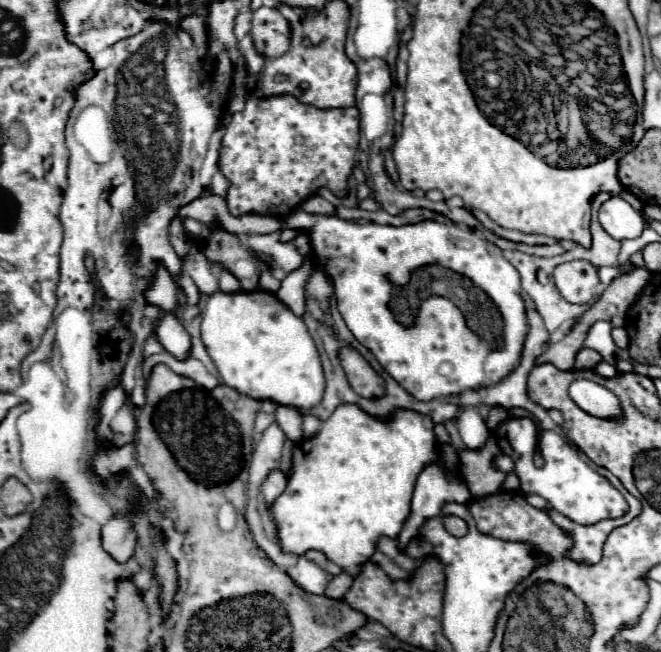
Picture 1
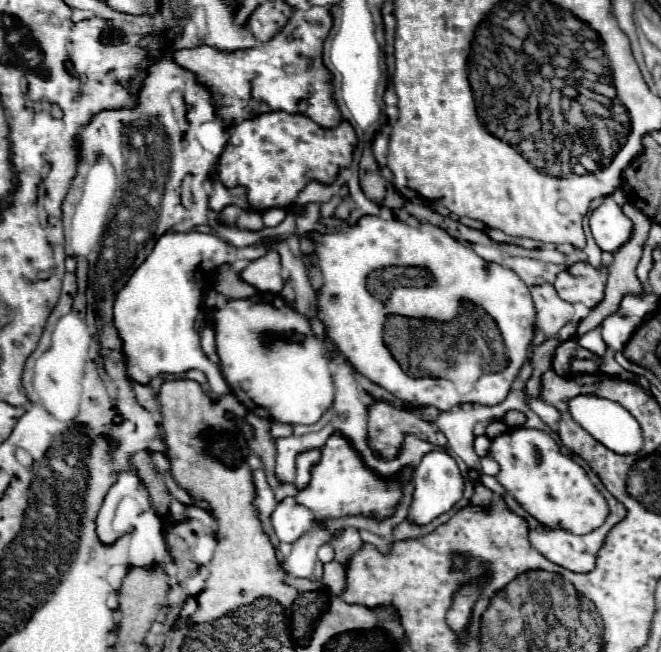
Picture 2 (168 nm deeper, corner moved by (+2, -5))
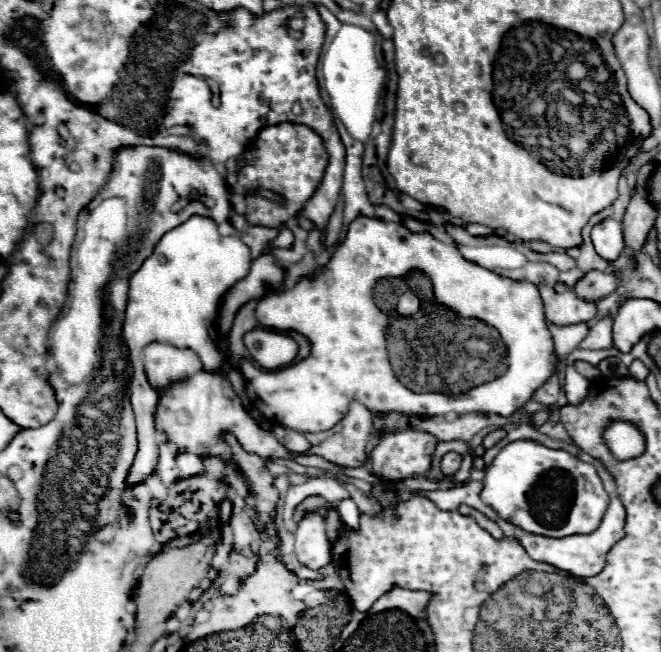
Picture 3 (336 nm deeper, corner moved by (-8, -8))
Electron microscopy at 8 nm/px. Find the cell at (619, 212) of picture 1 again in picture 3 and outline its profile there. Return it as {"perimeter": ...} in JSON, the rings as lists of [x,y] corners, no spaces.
{"perimeter":[[[606,218],[592,228],[592,242],[596,252],[606,260],[616,260],[624,250],[624,230],[622,222]]]}

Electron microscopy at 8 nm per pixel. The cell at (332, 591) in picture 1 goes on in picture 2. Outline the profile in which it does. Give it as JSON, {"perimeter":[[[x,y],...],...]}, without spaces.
{"perimeter":[[[330,561],[324,565],[324,577],[322,577],[324,585],[334,593],[334,595],[340,595],[346,587],[346,571],[344,571],[344,565],[338,563],[338,561]]]}

